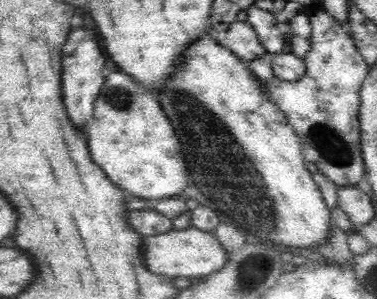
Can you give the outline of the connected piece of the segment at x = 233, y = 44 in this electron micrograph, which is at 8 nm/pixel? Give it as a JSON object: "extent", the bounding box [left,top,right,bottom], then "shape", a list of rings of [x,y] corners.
{"extent":[225,21,268,60],"shape":[[[236,21],[230,24],[230,28],[225,32],[228,47],[236,56],[244,60],[256,60],[256,58],[266,58],[268,51],[260,43],[255,30],[251,28],[247,21]]]}

